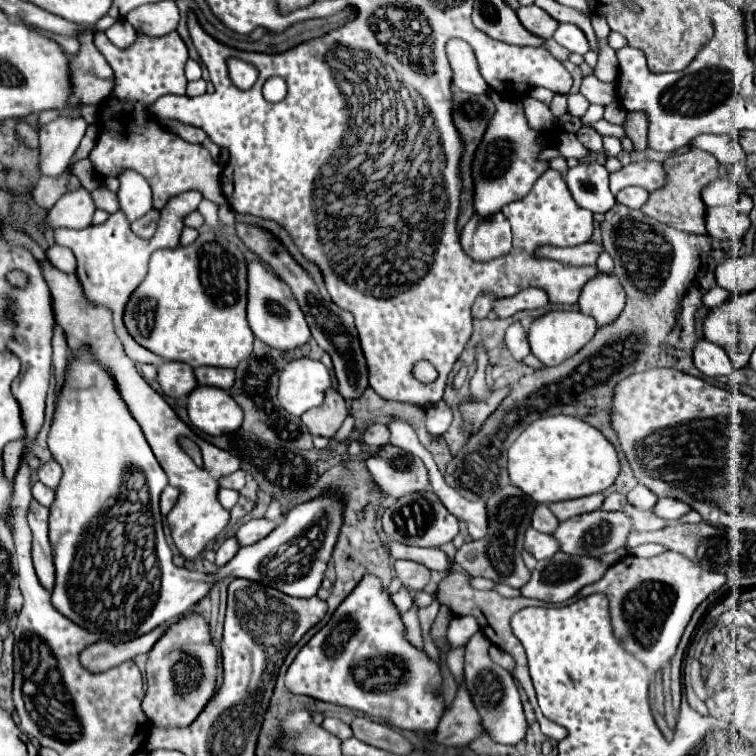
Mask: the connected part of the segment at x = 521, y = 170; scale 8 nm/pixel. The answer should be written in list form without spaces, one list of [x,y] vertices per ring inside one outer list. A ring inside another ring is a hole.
[[[489,92],[497,104],[497,116],[493,116],[481,148],[477,148],[473,162],[473,180],[475,180],[475,212],[481,216],[491,216],[499,212],[505,204],[523,198],[529,194],[537,178],[549,170],[549,162],[539,160],[539,154],[545,146],[537,144],[537,132],[527,124],[523,104],[519,100],[505,100],[497,92]]]

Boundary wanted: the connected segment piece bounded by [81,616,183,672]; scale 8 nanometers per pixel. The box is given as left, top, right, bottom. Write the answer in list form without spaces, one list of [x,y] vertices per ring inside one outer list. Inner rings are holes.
[[[177,616],[161,626],[157,626],[153,632],[147,632],[141,638],[133,638],[127,642],[109,642],[109,640],[101,640],[93,646],[89,646],[85,652],[81,652],[81,664],[83,668],[87,668],[89,672],[105,672],[109,668],[115,668],[117,664],[123,664],[125,660],[133,660],[137,654],[147,654],[153,644],[163,636],[163,632],[179,622],[183,616]]]

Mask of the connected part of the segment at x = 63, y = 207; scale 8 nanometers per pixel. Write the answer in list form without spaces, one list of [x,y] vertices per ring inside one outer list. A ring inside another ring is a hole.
[[[77,188],[61,196],[61,200],[47,212],[45,222],[51,228],[85,228],[91,224],[95,204],[85,188]]]

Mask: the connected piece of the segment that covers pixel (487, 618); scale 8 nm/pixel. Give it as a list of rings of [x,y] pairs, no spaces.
[[[449,570],[447,578],[439,584],[439,592],[437,592],[439,602],[441,602],[441,604],[445,604],[445,606],[447,606],[453,614],[459,614],[459,616],[465,616],[465,614],[475,616],[475,618],[477,618],[477,622],[479,622],[479,626],[481,626],[485,632],[487,632],[489,628],[493,628],[495,638],[491,636],[491,632],[487,634],[487,638],[489,638],[495,646],[499,646],[501,650],[505,650],[507,654],[511,654],[511,656],[513,656],[513,660],[515,660],[513,678],[515,678],[515,680],[523,686],[523,690],[527,692],[529,702],[531,702],[531,704],[533,704],[533,708],[535,708],[537,722],[541,724],[541,732],[543,732],[547,738],[551,738],[551,740],[557,740],[557,742],[559,742],[559,740],[563,740],[563,738],[567,736],[565,728],[561,728],[559,724],[555,724],[555,722],[547,720],[547,718],[541,714],[541,710],[539,710],[539,706],[537,706],[535,690],[533,690],[533,684],[531,684],[531,676],[529,676],[529,668],[527,668],[527,656],[525,656],[525,650],[523,650],[521,642],[515,638],[515,634],[509,634],[509,620],[511,620],[511,616],[513,616],[515,612],[519,612],[521,608],[527,608],[527,606],[541,606],[541,602],[537,602],[537,600],[529,600],[529,598],[523,598],[523,596],[519,596],[519,598],[503,598],[503,596],[499,596],[497,592],[473,590],[473,588],[469,586],[469,578],[471,578],[471,576],[467,576],[467,574],[461,574],[461,572],[453,572],[453,570]]]

